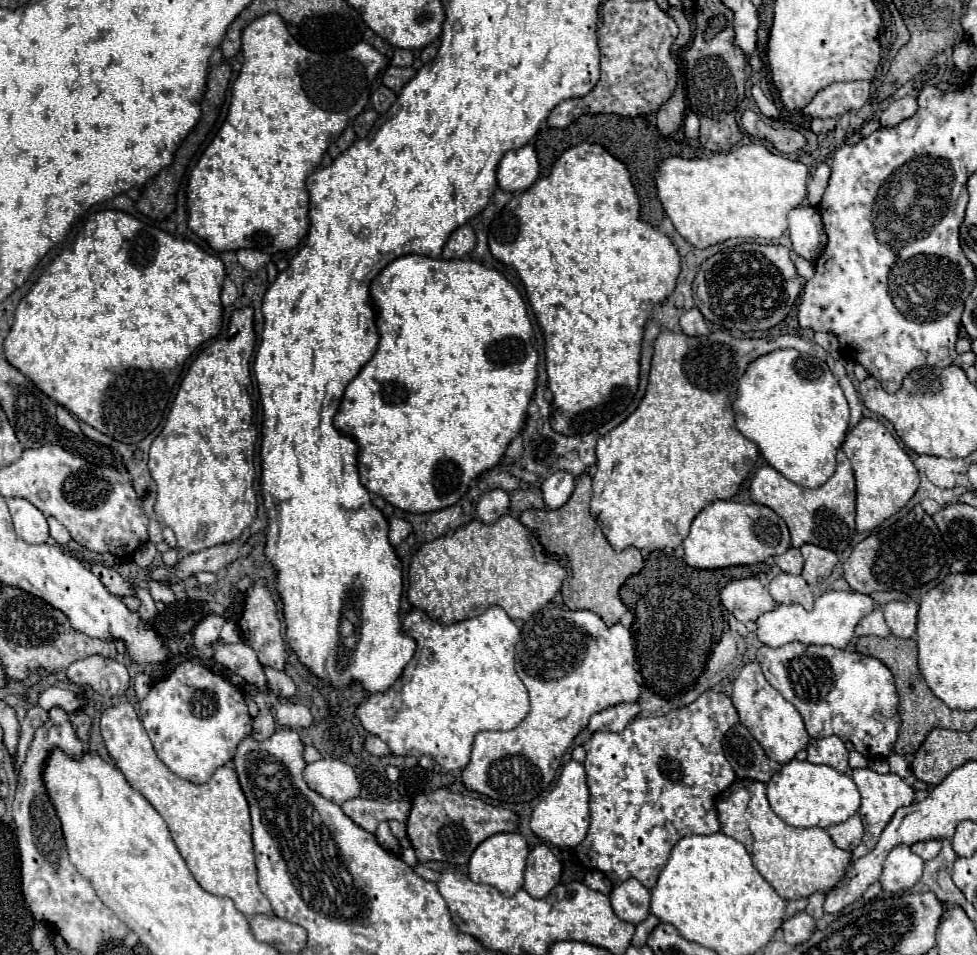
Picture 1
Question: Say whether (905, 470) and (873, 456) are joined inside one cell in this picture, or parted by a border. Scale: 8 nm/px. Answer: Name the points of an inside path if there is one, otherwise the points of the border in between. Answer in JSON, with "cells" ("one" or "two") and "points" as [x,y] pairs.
{"cells":"one","points":[[898,456],[881,452]]}

